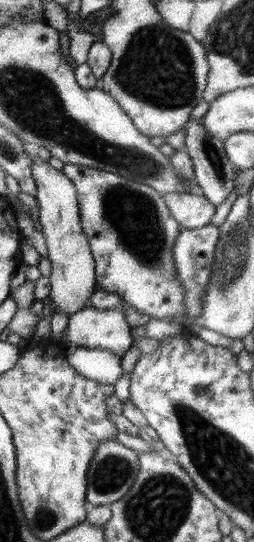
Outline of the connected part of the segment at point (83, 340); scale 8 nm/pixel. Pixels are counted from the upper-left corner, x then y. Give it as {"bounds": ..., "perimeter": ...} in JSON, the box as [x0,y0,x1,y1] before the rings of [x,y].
{"bounds":[65,304,134,358],"perimeter":[[[115,304],[108,310],[84,307],[69,317],[67,325],[68,327],[65,330],[67,340],[72,341],[78,346],[97,350],[108,350],[122,358],[134,345],[132,334],[130,333],[132,327],[124,320],[122,310],[115,308]]]}

